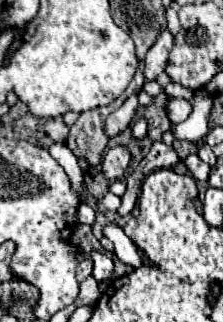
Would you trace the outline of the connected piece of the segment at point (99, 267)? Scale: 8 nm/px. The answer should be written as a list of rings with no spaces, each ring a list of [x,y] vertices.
[[[88,252],[88,254],[84,254],[84,258],[88,258],[88,260],[94,262],[92,276],[96,278],[98,284],[110,280],[112,270],[114,270],[114,264],[112,264],[112,258],[110,258],[108,254],[102,254],[102,252]]]

